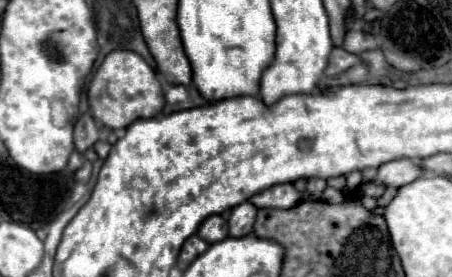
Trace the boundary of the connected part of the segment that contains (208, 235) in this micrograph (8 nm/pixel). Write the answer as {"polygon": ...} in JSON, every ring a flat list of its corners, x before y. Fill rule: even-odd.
{"polygon":[[209,216,201,226,199,226,199,232,197,232,207,244,217,244,221,240,227,238,227,222,221,218,221,216]]}

